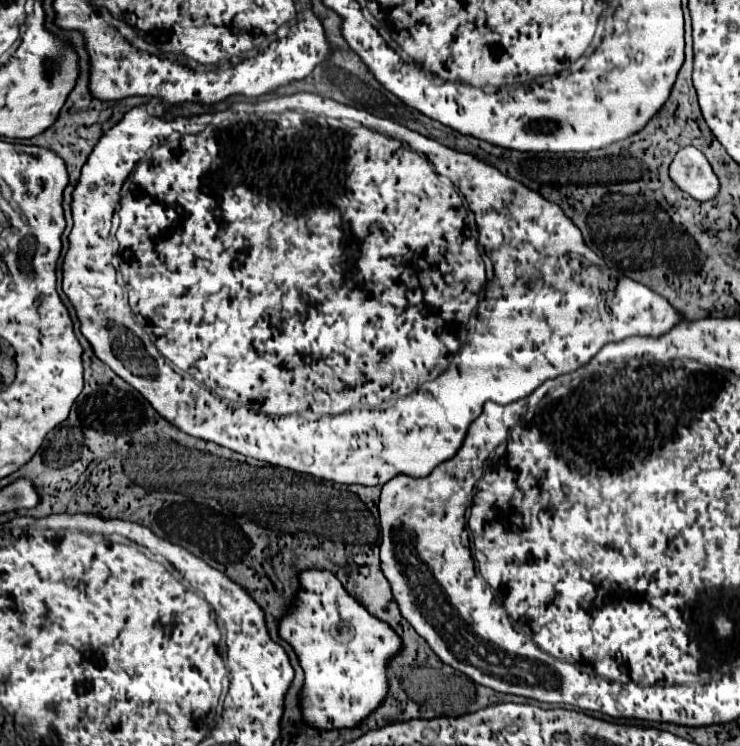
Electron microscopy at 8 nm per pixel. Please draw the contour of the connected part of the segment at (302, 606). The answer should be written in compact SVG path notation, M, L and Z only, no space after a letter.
M301 570L299 572L299 590L291 602L291 610L283 614L279 622L279 636L289 642L299 658L299 664L305 672L301 688L301 712L303 722L315 730L343 730L357 728L365 718L369 718L387 696L387 666L395 654L399 654L399 634L387 626L387 622L375 618L367 608L353 598L333 572L327 570Z

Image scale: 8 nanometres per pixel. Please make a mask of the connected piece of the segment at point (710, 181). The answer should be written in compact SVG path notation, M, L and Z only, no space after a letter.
M685 146L675 154L669 174L673 182L695 200L711 200L719 192L719 180L705 154L695 146Z

